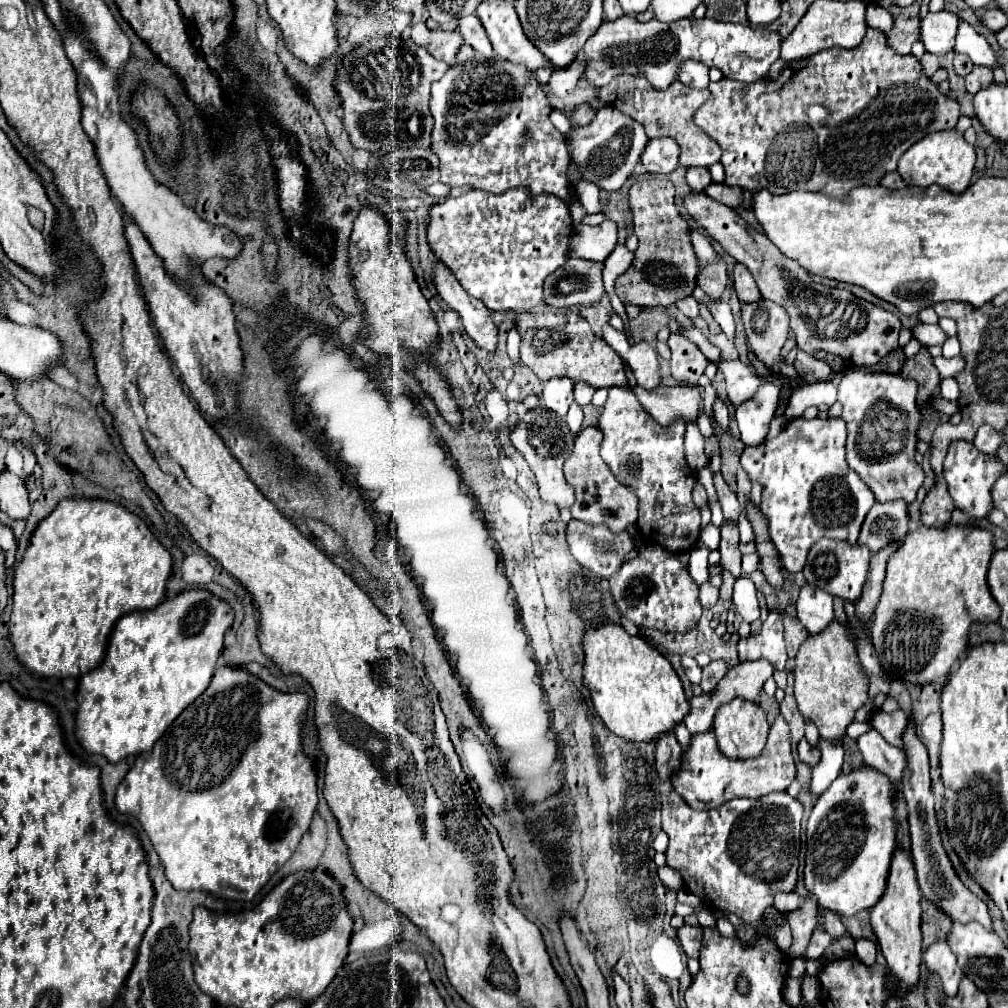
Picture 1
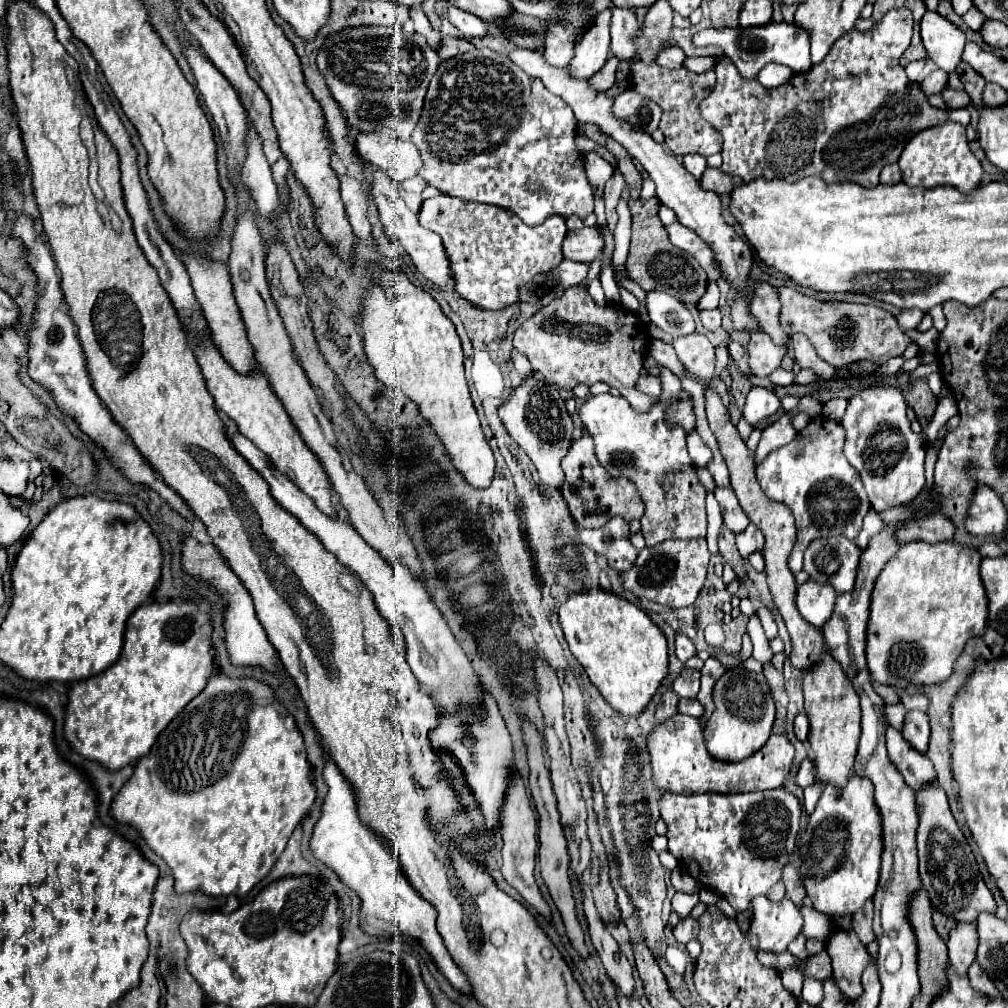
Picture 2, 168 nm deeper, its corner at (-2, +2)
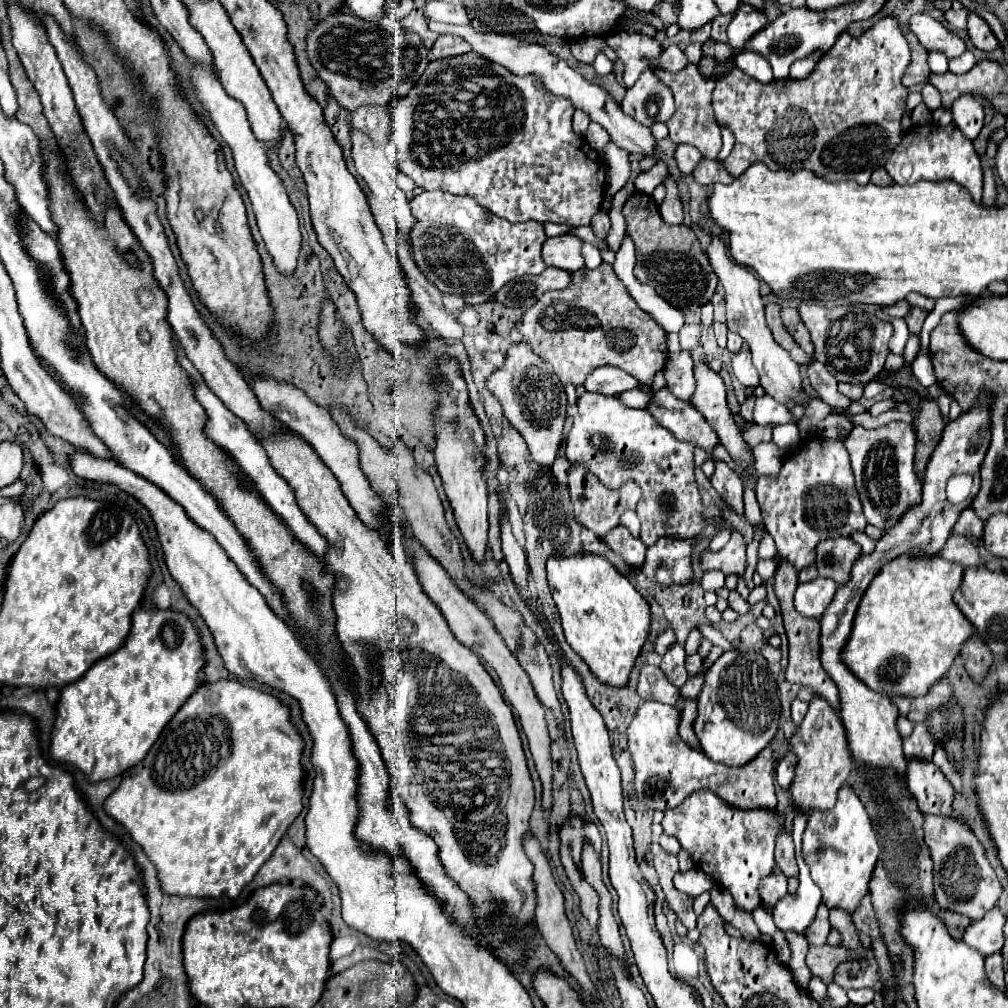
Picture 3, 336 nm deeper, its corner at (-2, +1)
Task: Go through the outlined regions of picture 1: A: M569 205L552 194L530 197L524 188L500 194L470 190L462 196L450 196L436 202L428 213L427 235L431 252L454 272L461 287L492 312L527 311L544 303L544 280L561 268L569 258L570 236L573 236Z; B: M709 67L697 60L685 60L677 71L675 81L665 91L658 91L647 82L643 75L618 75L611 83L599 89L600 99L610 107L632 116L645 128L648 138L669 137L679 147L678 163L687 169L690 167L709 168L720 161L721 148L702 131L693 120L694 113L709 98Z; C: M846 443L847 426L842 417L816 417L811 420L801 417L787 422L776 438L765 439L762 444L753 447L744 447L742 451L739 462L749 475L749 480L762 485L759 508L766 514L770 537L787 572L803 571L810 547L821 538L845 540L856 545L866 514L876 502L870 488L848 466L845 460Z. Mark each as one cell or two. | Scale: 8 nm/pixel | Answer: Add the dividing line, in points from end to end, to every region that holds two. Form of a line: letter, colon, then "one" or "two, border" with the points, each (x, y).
A: one
B: two, border (675, 81), (677, 80), (690, 87), (706, 89)
C: one

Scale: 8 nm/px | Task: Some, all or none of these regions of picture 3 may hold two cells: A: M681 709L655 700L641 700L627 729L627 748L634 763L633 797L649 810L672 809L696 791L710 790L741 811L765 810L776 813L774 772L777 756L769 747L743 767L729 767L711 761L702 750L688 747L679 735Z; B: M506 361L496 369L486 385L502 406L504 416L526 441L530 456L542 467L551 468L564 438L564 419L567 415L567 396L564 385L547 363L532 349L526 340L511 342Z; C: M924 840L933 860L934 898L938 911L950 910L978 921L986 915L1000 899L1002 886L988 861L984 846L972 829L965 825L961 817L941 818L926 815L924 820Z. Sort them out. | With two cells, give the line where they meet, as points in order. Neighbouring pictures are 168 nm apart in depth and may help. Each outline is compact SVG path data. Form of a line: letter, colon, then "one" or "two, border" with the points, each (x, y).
A: one
B: one
C: one

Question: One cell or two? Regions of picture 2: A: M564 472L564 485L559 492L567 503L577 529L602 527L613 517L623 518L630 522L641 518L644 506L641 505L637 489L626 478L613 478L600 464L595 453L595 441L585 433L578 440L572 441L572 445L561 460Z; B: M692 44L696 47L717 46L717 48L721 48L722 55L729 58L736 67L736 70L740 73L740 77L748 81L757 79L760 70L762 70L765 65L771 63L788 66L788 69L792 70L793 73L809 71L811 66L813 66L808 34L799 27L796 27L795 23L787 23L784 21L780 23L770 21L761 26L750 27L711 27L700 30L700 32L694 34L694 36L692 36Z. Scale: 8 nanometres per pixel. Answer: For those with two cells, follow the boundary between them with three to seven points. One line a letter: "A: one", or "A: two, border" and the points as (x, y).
A: one
B: one

